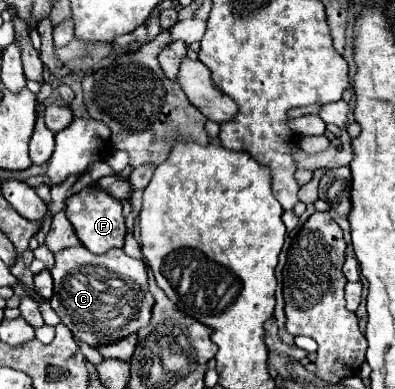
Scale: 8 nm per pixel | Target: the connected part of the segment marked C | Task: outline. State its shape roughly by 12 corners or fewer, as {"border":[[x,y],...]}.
{"border":[[56,254],[52,310],[92,348],[150,320],[144,262]]}

